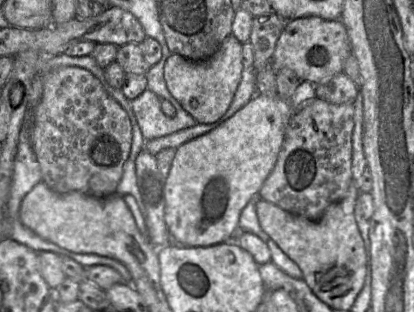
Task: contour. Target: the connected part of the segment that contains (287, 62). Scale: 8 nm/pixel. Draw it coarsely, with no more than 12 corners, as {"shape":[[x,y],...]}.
{"shape":[[340,19],[286,21],[272,66],[316,85],[351,53]]}

